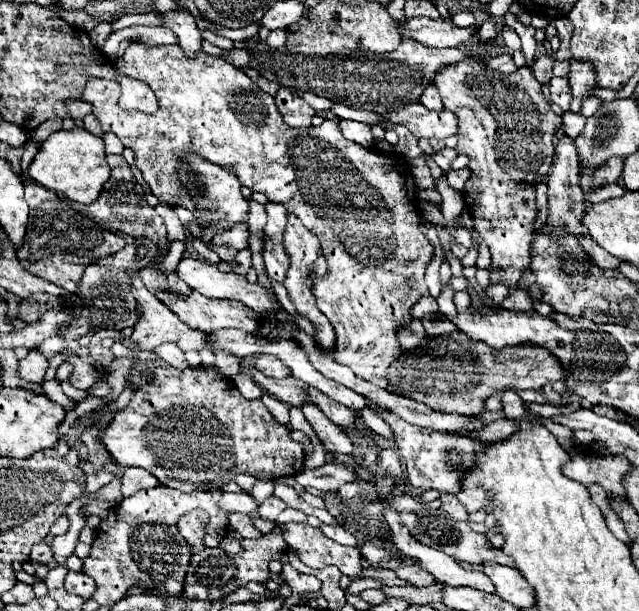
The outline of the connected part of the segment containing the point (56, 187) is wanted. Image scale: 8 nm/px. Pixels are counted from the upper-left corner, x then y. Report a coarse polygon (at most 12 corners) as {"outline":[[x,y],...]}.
{"outline":[[53,132],[29,176],[79,204],[97,200],[111,168],[103,138]]}

